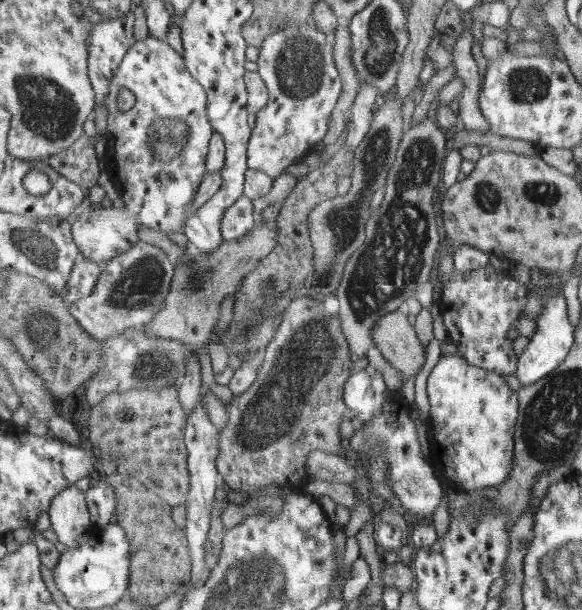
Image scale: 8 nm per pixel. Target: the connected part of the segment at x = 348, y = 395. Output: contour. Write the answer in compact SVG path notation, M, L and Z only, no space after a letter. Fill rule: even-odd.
M369 364L352 374L346 382L345 403L356 412L355 429L362 429L374 421L374 414L383 410L389 398L388 384L382 371Z

